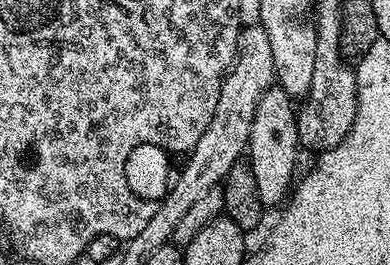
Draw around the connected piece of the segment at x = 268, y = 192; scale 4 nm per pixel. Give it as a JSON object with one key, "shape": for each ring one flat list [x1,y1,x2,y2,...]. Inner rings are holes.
{"shape":[[267,90,262,100,258,100,258,112,254,114,254,124,246,151,252,164,254,180,258,180,258,196,264,201,265,207,279,207,289,197,294,186,292,173,296,170,296,150,300,149,293,99,289,98,285,90]]}

